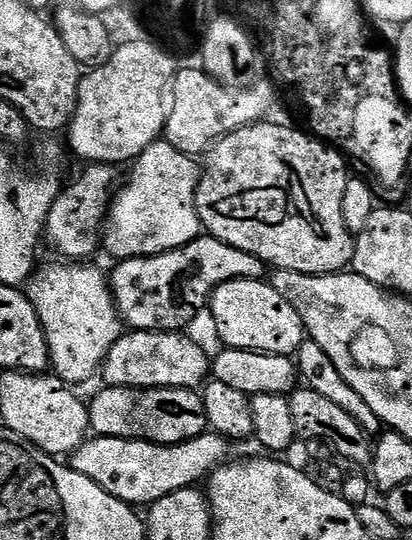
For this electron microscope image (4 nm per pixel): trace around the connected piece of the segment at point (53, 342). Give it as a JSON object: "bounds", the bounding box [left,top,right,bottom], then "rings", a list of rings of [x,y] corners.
{"bounds":[28,262,124,386],"rings":[[[58,262],[62,264],[46,264],[37,269],[28,281],[28,295],[36,314],[40,318],[40,326],[44,330],[44,338],[50,351],[50,368],[68,386],[79,386],[85,380],[99,375],[102,363],[112,350],[112,346],[124,334],[122,317],[114,304],[114,293],[110,291],[107,273],[93,268],[90,262]]]}

